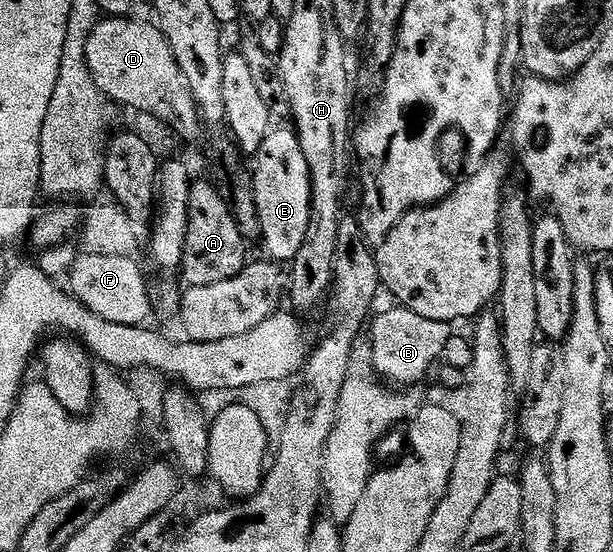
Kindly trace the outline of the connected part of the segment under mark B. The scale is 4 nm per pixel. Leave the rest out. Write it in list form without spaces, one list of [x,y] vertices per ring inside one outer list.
[[[402,305],[395,307],[372,320],[373,363],[380,378],[389,379],[387,381],[392,384],[409,385],[419,382],[432,366],[432,369],[436,366],[435,361],[444,356],[446,345],[455,331],[452,324],[421,317]]]

